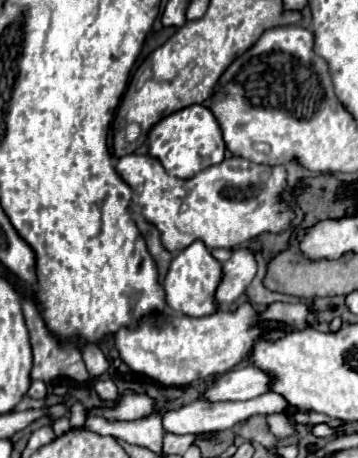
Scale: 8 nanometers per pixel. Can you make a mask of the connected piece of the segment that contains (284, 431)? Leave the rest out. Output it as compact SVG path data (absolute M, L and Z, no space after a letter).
M274 413L274 415L266 415L266 423L268 423L268 431L276 437L292 437L296 435L296 427L290 415L286 413Z

